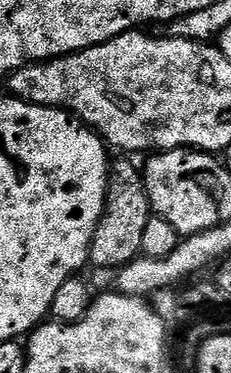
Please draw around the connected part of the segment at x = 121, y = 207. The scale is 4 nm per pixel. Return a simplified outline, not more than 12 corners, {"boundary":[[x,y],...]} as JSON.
{"boundary":[[113,159],[88,251],[119,270],[142,253],[154,214],[141,169]]}

